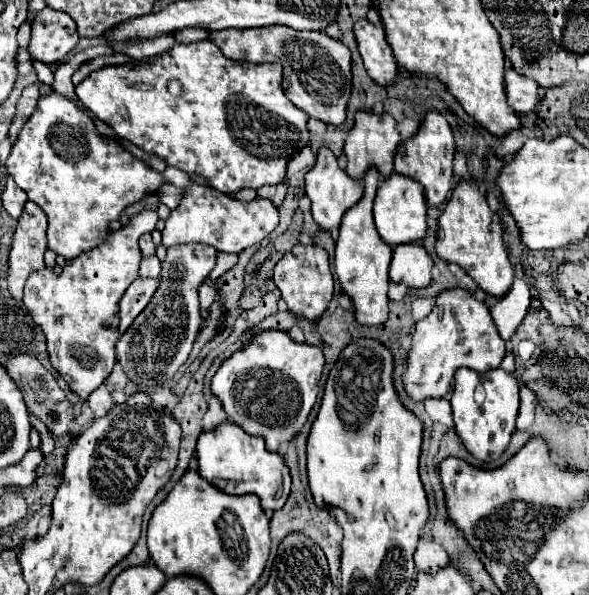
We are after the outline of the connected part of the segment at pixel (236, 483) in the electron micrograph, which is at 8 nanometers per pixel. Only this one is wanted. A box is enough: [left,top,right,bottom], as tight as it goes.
[196,421,290,511]

